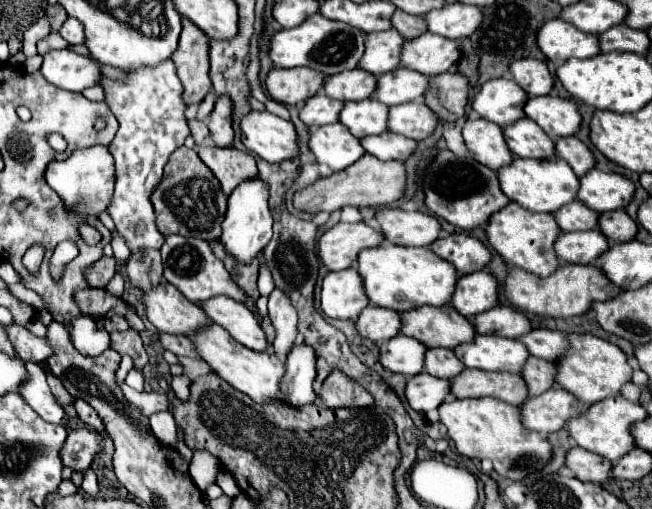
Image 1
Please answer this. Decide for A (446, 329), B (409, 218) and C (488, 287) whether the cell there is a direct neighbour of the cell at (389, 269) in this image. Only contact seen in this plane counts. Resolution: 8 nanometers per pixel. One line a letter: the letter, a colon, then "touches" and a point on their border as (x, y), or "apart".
A: touches (424, 305)
B: touches (405, 245)
C: touches (454, 289)

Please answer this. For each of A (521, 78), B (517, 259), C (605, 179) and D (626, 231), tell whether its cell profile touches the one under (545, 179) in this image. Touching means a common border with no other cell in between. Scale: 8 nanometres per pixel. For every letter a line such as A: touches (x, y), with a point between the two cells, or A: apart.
A: apart
B: touches (528, 209)
C: touches (577, 188)
D: apart

